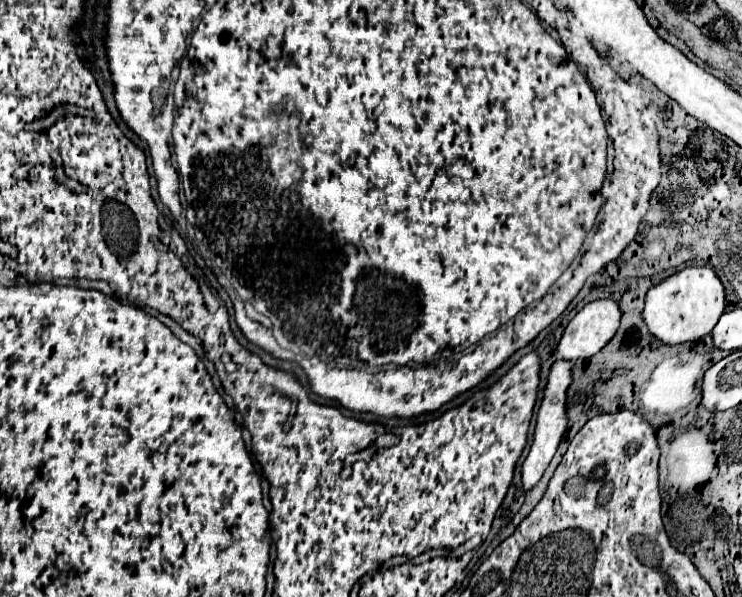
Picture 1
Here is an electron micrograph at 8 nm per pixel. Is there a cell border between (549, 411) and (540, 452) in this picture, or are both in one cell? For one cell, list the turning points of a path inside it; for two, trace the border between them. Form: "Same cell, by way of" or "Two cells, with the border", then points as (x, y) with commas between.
Same cell, by way of (553, 431)

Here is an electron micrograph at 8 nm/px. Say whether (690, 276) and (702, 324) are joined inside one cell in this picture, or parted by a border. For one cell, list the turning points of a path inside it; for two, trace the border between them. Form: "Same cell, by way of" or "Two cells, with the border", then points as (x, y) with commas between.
Same cell, by way of (699, 300)

